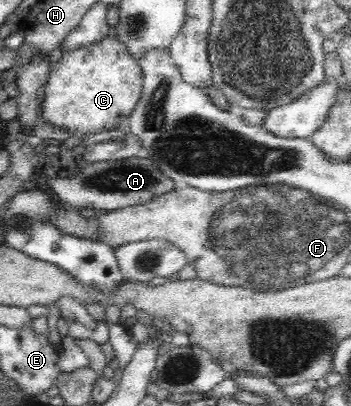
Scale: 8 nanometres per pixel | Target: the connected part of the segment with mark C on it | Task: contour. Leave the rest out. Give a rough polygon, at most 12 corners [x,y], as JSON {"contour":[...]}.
{"contour":[[117,37],[63,53],[41,114],[70,135],[127,125],[143,70]]}

